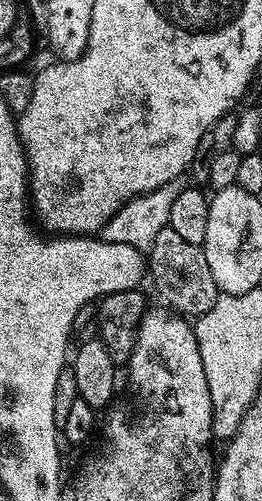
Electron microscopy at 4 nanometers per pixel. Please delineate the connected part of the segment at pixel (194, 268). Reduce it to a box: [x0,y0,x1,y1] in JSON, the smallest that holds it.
[146,225,221,316]

